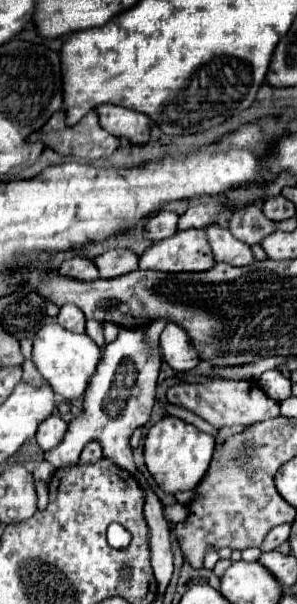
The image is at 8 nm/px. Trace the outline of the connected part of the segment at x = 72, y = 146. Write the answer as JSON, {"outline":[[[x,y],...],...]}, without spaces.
{"outline":[[[92,110],[76,126],[66,124],[66,112],[58,112],[40,130],[42,142],[60,154],[74,154],[84,160],[110,156],[118,148],[118,138],[108,134],[100,122],[98,112]]]}

